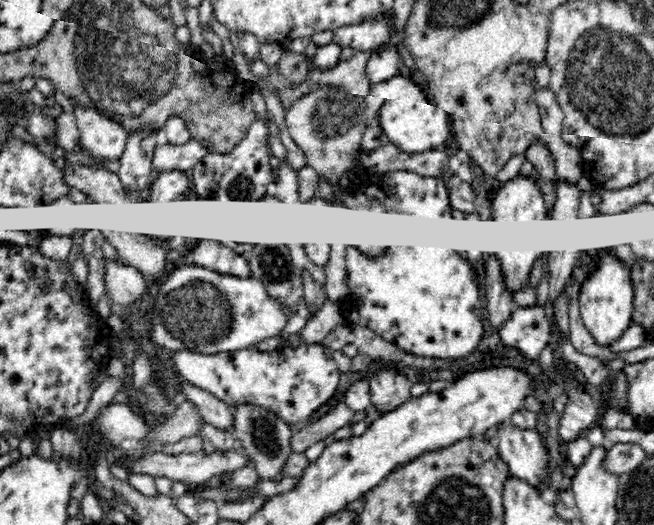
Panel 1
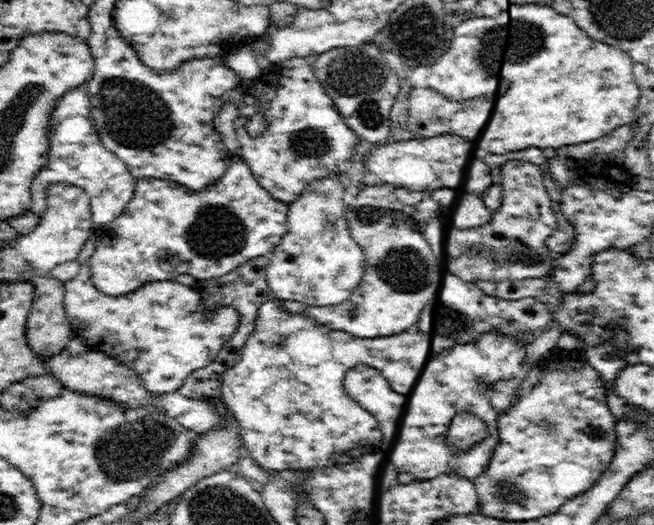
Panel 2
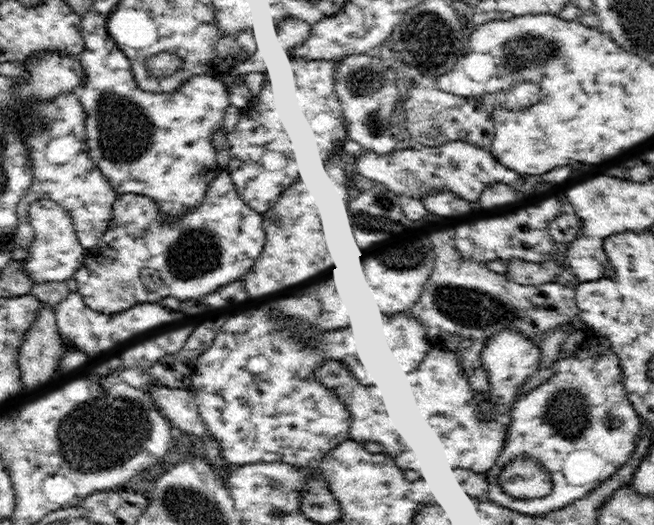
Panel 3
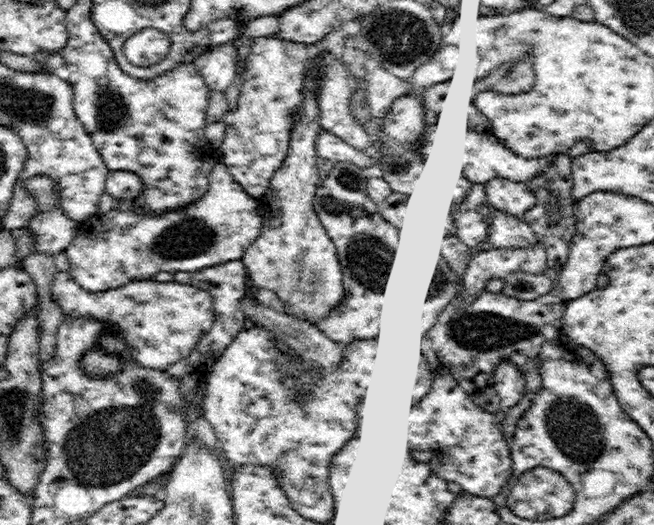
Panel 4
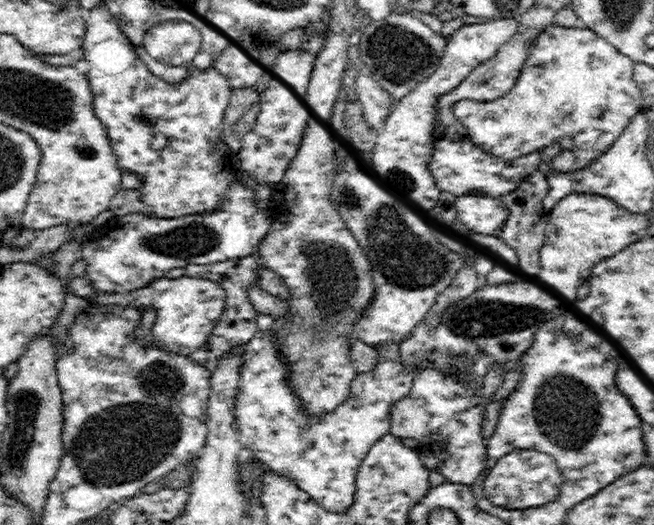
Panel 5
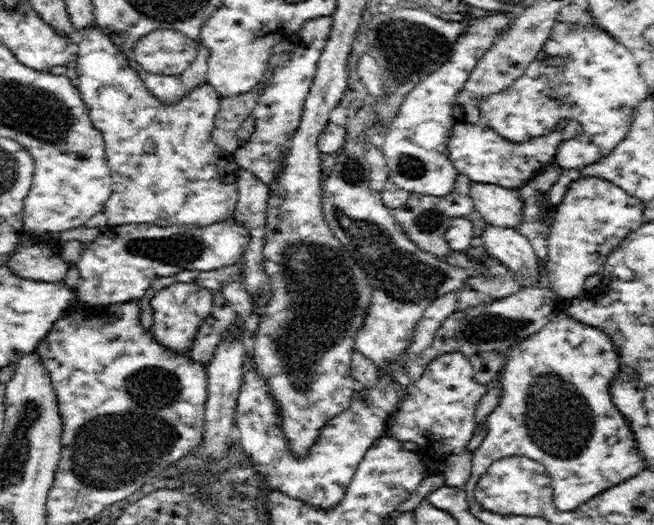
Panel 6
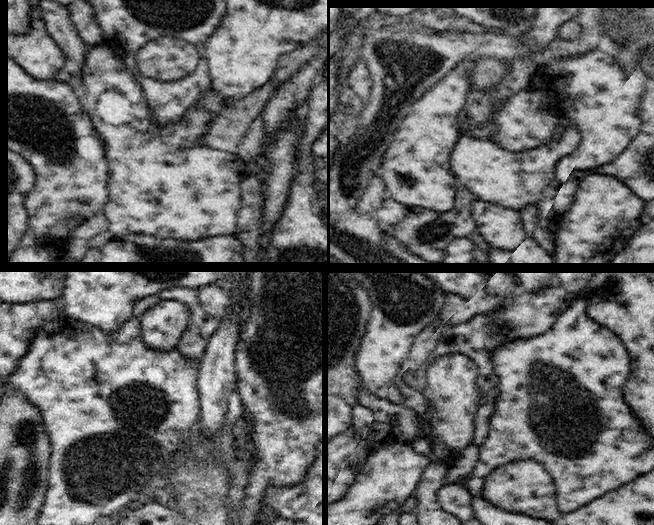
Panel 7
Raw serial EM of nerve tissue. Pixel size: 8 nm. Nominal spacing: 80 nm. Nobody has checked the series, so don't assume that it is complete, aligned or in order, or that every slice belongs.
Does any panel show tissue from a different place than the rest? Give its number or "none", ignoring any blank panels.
1

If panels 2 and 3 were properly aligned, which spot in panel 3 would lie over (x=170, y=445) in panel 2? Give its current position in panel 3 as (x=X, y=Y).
(x=141, y=433)

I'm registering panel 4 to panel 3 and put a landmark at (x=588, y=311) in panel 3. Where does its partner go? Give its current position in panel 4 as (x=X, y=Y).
(x=574, y=327)

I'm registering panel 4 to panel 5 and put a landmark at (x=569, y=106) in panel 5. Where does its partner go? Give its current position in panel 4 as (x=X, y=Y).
(x=592, y=101)

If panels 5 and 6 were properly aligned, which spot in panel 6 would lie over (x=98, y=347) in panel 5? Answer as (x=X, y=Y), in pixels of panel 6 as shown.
(x=93, y=352)

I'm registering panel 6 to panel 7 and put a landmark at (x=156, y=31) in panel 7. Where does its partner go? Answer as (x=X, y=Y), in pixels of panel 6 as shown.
(x=154, y=24)

